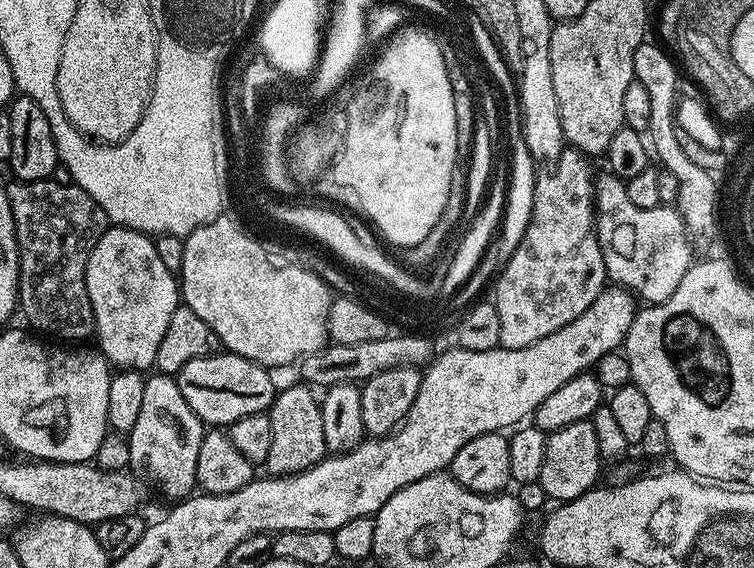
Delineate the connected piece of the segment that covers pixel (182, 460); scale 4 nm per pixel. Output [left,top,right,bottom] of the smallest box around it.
[127,374,206,502]

